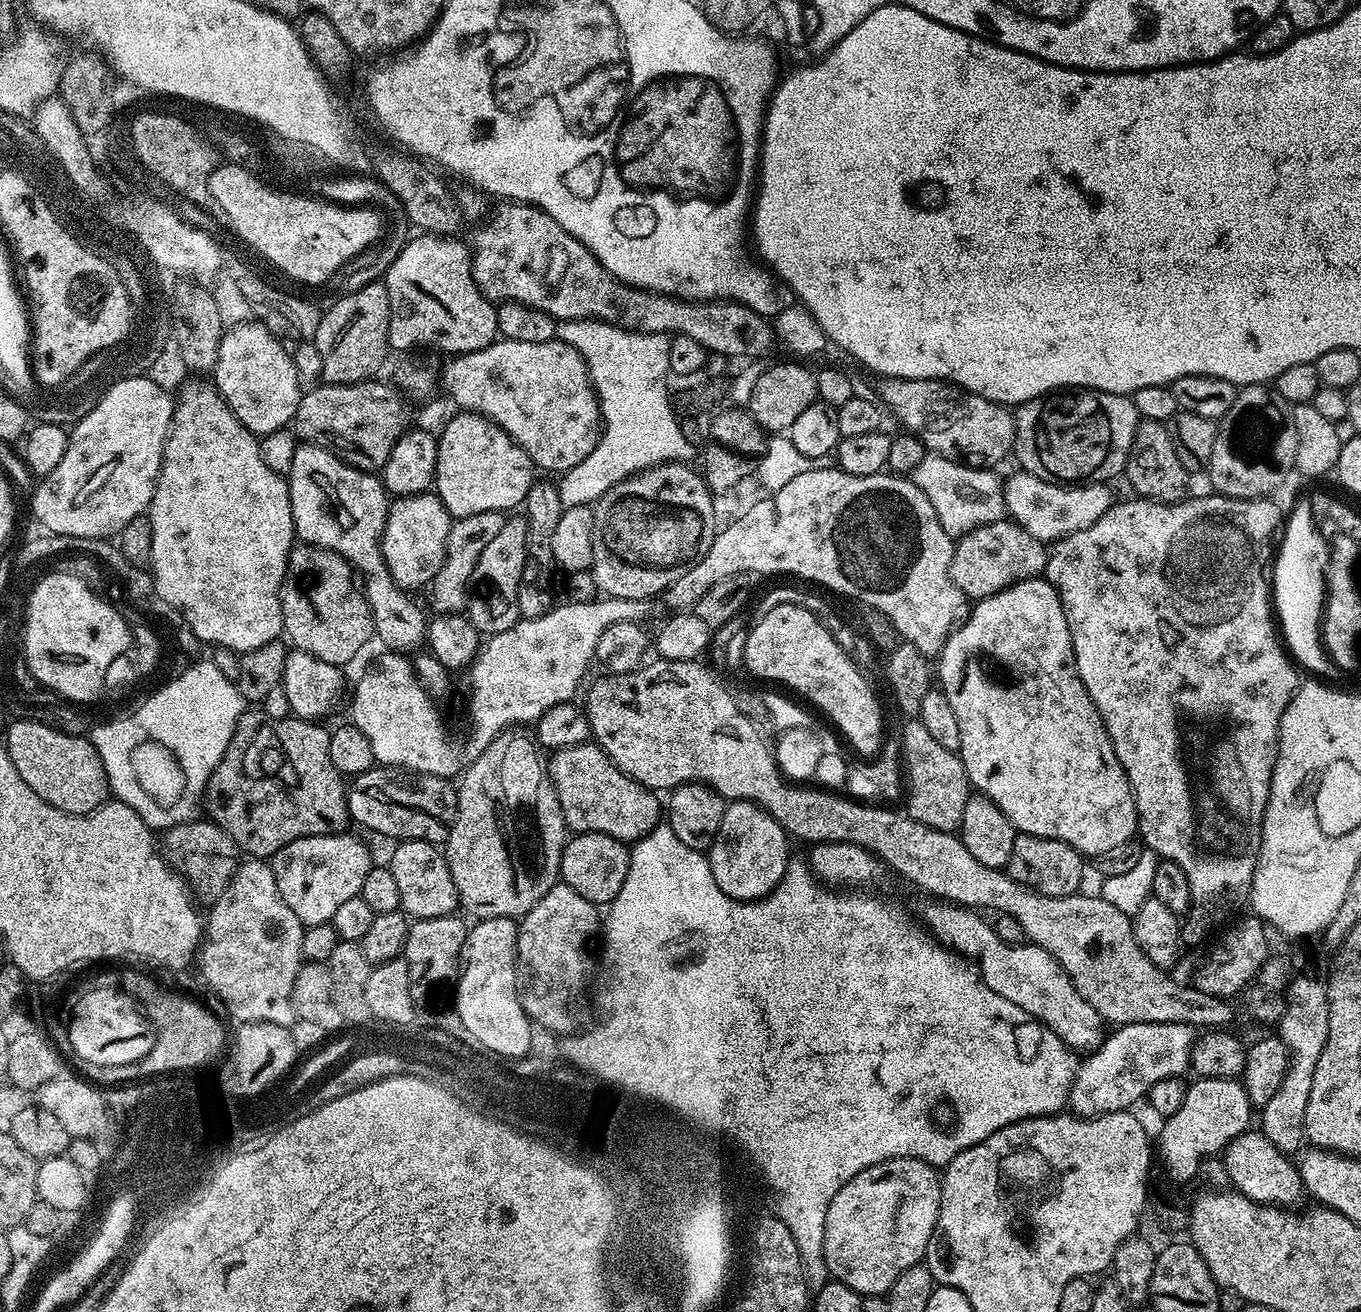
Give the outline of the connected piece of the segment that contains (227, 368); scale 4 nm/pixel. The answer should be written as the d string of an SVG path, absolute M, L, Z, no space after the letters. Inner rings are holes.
M251 323L236 324L233 328L231 325L223 333L218 346L214 383L238 422L259 438L289 427L295 421L302 381L296 372L291 351L283 348L285 345L265 324Z

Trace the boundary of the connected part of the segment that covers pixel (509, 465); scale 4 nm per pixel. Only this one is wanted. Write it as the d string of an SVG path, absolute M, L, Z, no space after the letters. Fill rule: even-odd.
M460 410L438 432L436 445L436 479L434 491L453 518L482 514L507 513L525 503L530 486L534 483L532 459L518 446L502 426L480 412Z

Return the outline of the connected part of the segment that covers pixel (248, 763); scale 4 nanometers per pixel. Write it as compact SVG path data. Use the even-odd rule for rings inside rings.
M246 710L240 715L239 722L236 723L236 729L226 746L226 754L221 756L218 766L212 772L212 777L206 781L204 789L204 799L202 808L206 811L207 819L216 824L222 830L226 830L226 834L230 834L230 838L234 838L234 842L240 848L241 853L247 854L252 858L271 858L275 856L278 850L282 850L290 842L294 842L298 838L310 838L311 836L333 836L336 832L345 831L349 827L350 817L348 814L348 794L346 791L345 777L341 776L340 771L334 766L334 762L330 762L330 738L328 737L329 729L321 726L319 723L311 720L302 720L299 718L270 718L263 710Z

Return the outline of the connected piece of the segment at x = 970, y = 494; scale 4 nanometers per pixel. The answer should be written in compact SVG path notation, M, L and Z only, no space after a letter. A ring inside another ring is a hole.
M925 454L922 462L918 462L910 479L918 486L918 490L922 490L922 494L926 494L926 498L930 498L930 502L938 514L938 522L942 522L942 530L946 530L953 538L959 538L969 528L1005 519L1004 486L1001 477L996 477L996 474L995 471L987 468L971 468L959 460L948 460L945 456Z

